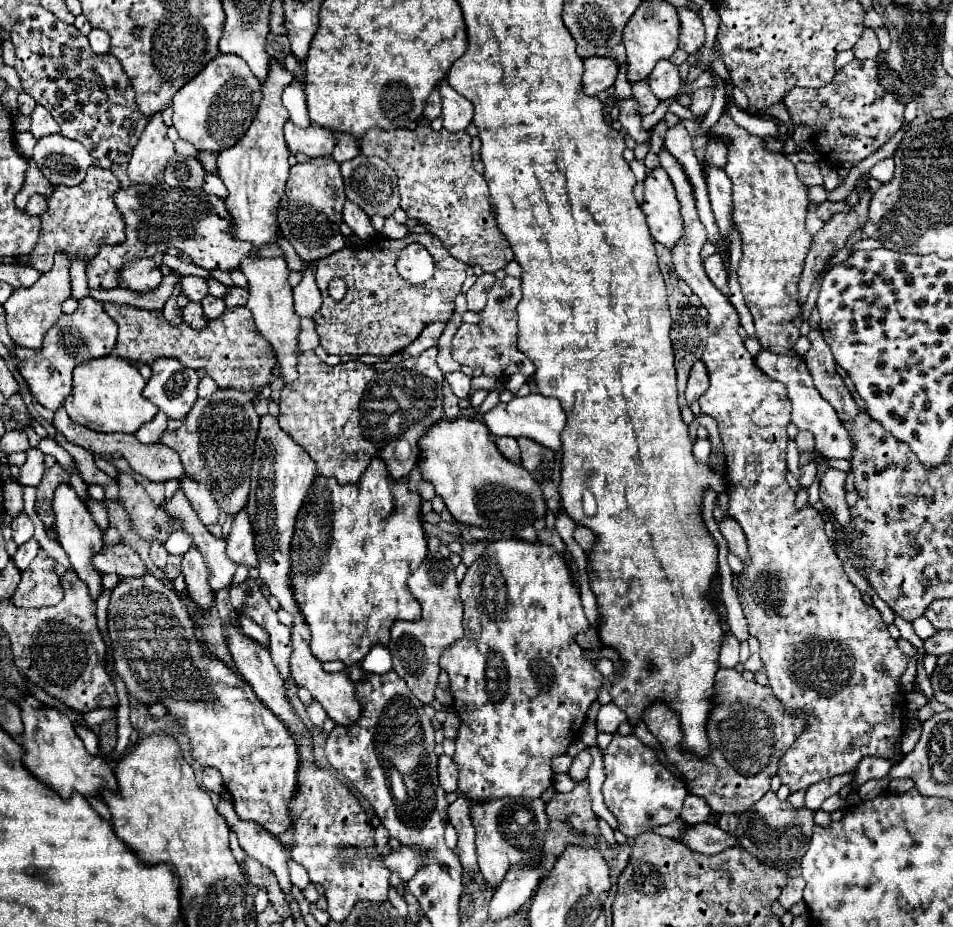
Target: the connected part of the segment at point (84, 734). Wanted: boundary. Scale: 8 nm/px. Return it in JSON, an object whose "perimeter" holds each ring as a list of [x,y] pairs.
{"perimeter":[[[81,725],[81,727],[75,727],[75,731],[77,731],[79,739],[83,741],[87,753],[89,753],[89,755],[99,755],[99,739],[97,739],[97,735],[95,735],[91,729],[83,727],[83,725]]]}

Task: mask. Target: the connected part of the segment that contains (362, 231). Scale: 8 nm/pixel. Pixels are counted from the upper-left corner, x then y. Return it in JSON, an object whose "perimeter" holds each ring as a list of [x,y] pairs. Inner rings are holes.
{"perimeter":[[[347,201],[343,207],[343,221],[351,227],[353,235],[357,235],[359,239],[363,239],[363,241],[373,239],[375,229],[371,227],[367,213],[363,209],[359,209],[357,205],[353,205],[351,201]]]}

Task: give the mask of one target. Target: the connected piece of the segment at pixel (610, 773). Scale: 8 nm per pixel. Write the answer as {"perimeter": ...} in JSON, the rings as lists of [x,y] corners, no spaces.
{"perimeter":[[[613,735],[611,745],[603,755],[605,763],[605,783],[603,783],[603,799],[609,811],[615,815],[619,823],[619,831],[635,839],[637,835],[651,831],[651,827],[667,825],[675,821],[681,813],[683,801],[687,797],[687,789],[681,779],[671,775],[659,761],[653,749],[645,747],[635,735]]]}

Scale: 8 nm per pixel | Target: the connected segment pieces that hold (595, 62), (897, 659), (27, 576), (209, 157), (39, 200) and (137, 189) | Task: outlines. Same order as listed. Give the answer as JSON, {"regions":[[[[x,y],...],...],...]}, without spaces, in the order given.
{"regions":[[[[589,57],[585,59],[585,73],[583,73],[583,93],[597,95],[599,91],[607,91],[617,77],[617,61],[611,57]]],[[[661,149],[659,153],[659,159],[661,159],[661,167],[669,173],[675,189],[677,189],[677,199],[681,203],[681,215],[683,215],[683,221],[685,221],[685,231],[683,231],[683,239],[677,243],[677,247],[673,249],[673,265],[675,265],[675,273],[679,279],[683,279],[691,289],[693,293],[701,299],[703,307],[709,311],[709,319],[707,319],[707,327],[709,327],[709,337],[707,337],[707,347],[703,351],[703,363],[707,365],[707,371],[709,371],[709,379],[711,379],[711,385],[709,385],[709,391],[705,395],[699,397],[699,405],[701,405],[701,413],[713,417],[717,421],[717,427],[719,427],[719,435],[721,435],[721,441],[723,441],[723,449],[725,449],[725,465],[727,465],[727,473],[725,473],[725,483],[727,483],[727,495],[729,495],[729,509],[727,509],[727,515],[733,517],[745,531],[745,537],[747,537],[747,545],[749,545],[749,555],[747,555],[747,563],[743,565],[743,571],[737,575],[737,581],[739,581],[739,587],[737,587],[737,595],[739,595],[739,601],[741,601],[741,607],[743,607],[743,615],[747,619],[747,625],[749,625],[749,633],[751,637],[755,637],[759,641],[759,653],[761,653],[761,659],[765,663],[765,673],[769,677],[769,687],[773,689],[775,697],[781,701],[781,705],[787,709],[787,713],[805,713],[805,719],[807,719],[807,727],[805,731],[795,739],[795,743],[787,749],[787,753],[781,757],[779,761],[779,777],[783,779],[783,785],[787,785],[791,791],[799,791],[799,789],[807,789],[811,787],[813,783],[817,781],[823,781],[823,779],[831,779],[835,775],[843,775],[843,773],[849,773],[853,769],[857,769],[859,761],[867,755],[873,755],[873,757],[883,757],[883,759],[889,759],[893,763],[901,761],[903,759],[903,753],[901,753],[901,735],[903,735],[903,715],[905,715],[905,697],[901,695],[899,691],[899,677],[903,675],[903,671],[907,669],[907,657],[901,653],[899,645],[895,639],[891,639],[889,631],[887,631],[887,625],[885,621],[881,619],[879,611],[873,607],[873,605],[867,605],[863,601],[863,595],[861,591],[849,581],[847,573],[841,569],[841,561],[837,559],[835,555],[835,549],[831,547],[831,541],[827,539],[825,535],[825,521],[821,517],[821,513],[817,509],[813,509],[811,505],[809,507],[803,507],[803,509],[797,509],[795,507],[795,491],[787,485],[785,481],[785,473],[787,473],[787,463],[785,463],[785,449],[787,449],[787,425],[791,421],[791,405],[789,405],[789,397],[785,393],[785,385],[781,385],[779,381],[773,381],[769,379],[765,373],[759,371],[759,367],[755,365],[753,357],[749,355],[749,351],[745,349],[743,345],[743,339],[739,337],[737,329],[739,329],[739,315],[735,311],[735,307],[729,303],[729,299],[713,287],[713,283],[709,281],[709,277],[705,275],[705,269],[703,269],[703,261],[701,261],[701,247],[705,245],[707,241],[707,233],[705,233],[705,227],[701,225],[699,221],[699,215],[697,215],[697,209],[695,209],[695,201],[693,201],[693,189],[687,181],[687,175],[685,171],[681,169],[679,161],[665,149]]],[[[43,549],[31,561],[31,567],[21,573],[21,583],[13,595],[13,605],[29,607],[47,607],[57,605],[63,599],[61,579],[55,573],[55,559],[51,559]]],[[[201,151],[199,155],[199,161],[201,161],[201,165],[203,165],[203,169],[207,171],[207,173],[217,173],[217,155],[215,153],[205,153],[205,151]]],[[[34,194],[28,201],[25,211],[31,216],[38,216],[47,210],[47,202],[44,196]]],[[[165,183],[161,185],[133,185],[129,189],[119,189],[115,193],[115,203],[121,209],[127,223],[127,239],[121,245],[105,245],[99,249],[97,257],[87,263],[87,283],[91,289],[113,289],[119,285],[121,267],[133,257],[155,257],[155,253],[165,253],[169,247],[177,247],[187,253],[191,261],[205,269],[221,269],[221,271],[237,271],[245,257],[251,257],[253,247],[247,241],[235,239],[229,229],[233,229],[233,221],[229,221],[229,211],[225,209],[225,201],[217,195],[209,195],[203,189],[173,189]]]]}

